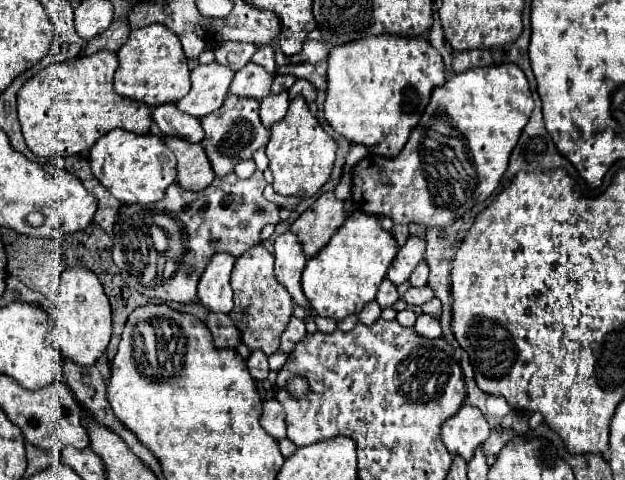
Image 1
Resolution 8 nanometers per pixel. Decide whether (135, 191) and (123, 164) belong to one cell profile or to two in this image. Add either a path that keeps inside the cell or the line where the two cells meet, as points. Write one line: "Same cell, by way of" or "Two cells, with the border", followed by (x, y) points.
Same cell, by way of (132, 176)

